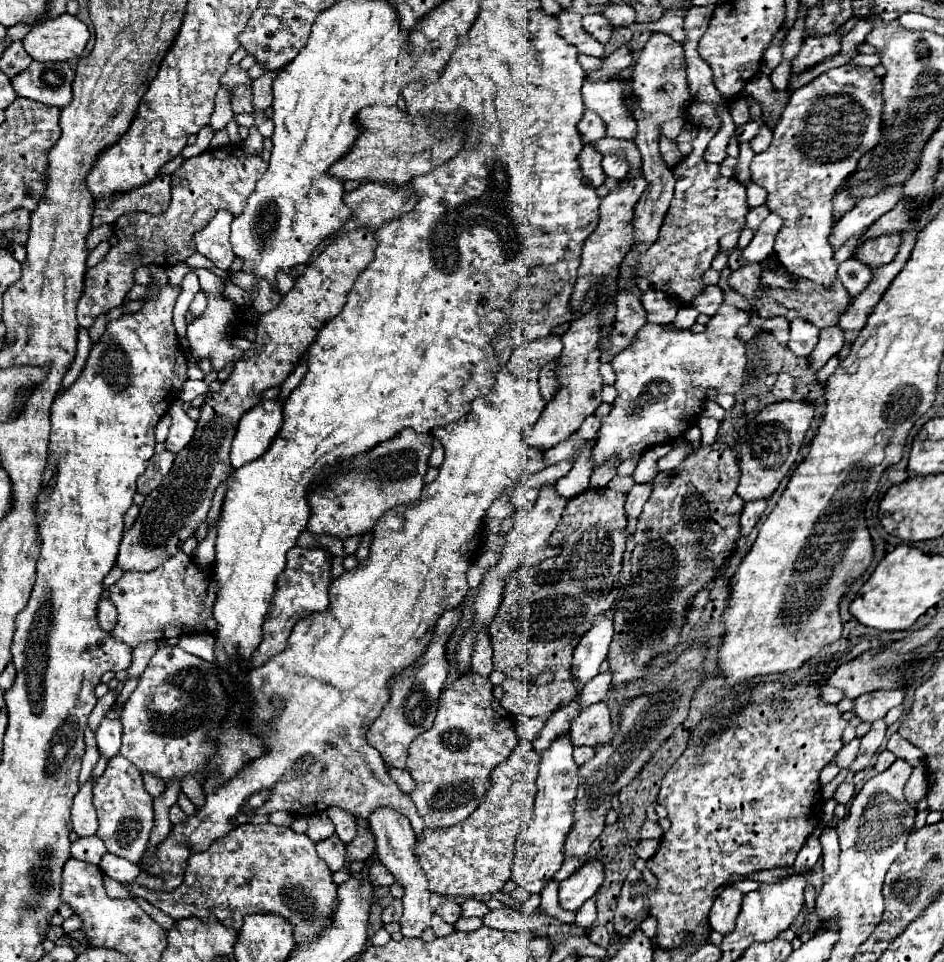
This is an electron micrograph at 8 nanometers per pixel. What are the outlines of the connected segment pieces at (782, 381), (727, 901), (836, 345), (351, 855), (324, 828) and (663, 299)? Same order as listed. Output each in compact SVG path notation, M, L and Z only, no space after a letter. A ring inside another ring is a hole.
M779 374L777 384L773 386L773 396L777 400L795 400L795 382L789 374Z
M727 886L719 898L715 900L713 908L711 908L711 916L709 916L709 924L715 932L719 934L729 934L733 930L737 912L741 910L741 900L743 900L743 892L739 892L737 888Z
M833 326L833 328L821 330L819 342L817 342L815 350L813 350L813 352L809 354L809 358L807 358L811 370L815 370L815 372L821 370L831 356L839 354L841 346L843 346L843 332L841 332L841 328Z
M361 820L357 824L357 836L355 840L347 846L347 864L351 864L353 860L367 860L375 854L375 840L373 840L373 832L367 826L367 820Z
M319 812L319 814L309 816L307 822L309 822L309 828L307 828L305 834L307 834L315 844L321 842L325 836L333 836L333 834L335 834L335 826L333 826L333 822L327 818L325 812Z
M647 290L641 296L641 304L647 312L649 322L661 322L661 324L673 322L673 312L675 312L673 306L677 306L677 300L673 300L671 296L665 296L659 290Z

